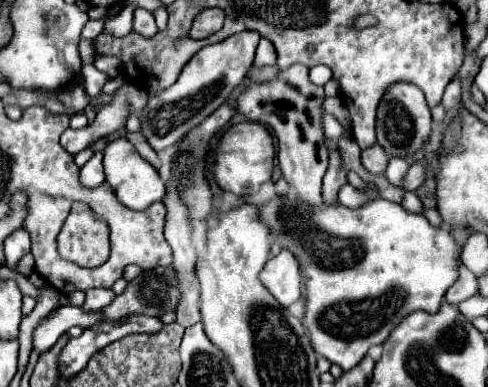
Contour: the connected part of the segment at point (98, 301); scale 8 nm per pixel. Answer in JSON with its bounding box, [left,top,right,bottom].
[83,288,115,312]

